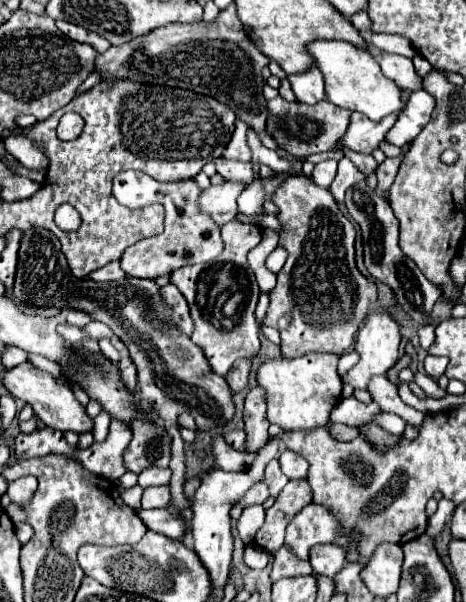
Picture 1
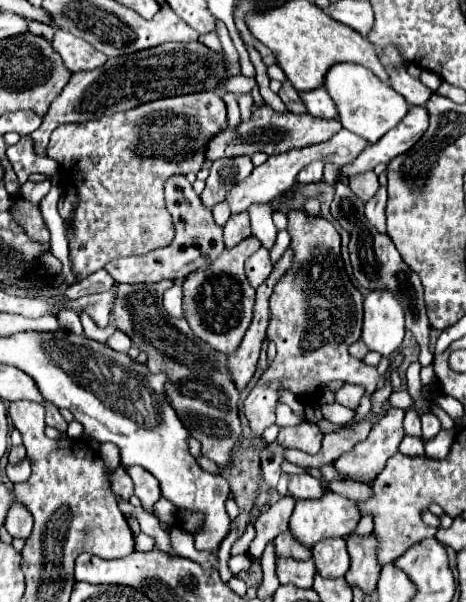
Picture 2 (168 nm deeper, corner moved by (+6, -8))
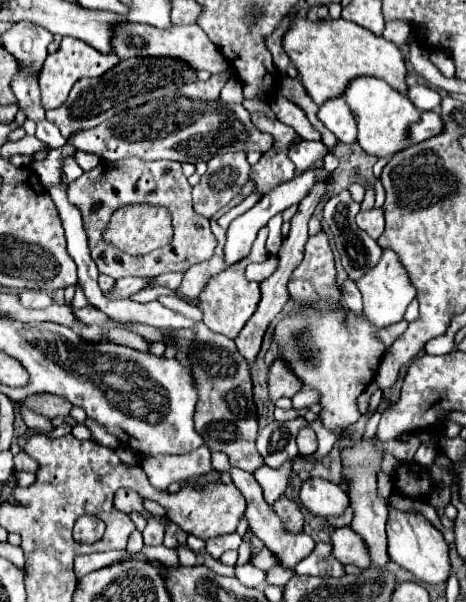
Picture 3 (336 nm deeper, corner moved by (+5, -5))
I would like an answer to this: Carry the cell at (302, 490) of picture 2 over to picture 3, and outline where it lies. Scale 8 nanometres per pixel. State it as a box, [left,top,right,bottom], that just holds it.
[299,477,349,519]

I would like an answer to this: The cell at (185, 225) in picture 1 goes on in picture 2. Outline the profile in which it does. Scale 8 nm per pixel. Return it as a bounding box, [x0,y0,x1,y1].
[106,176,224,282]

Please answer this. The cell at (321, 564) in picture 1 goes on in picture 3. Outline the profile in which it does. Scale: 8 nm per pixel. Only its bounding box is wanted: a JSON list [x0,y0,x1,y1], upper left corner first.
[331,527,371,569]

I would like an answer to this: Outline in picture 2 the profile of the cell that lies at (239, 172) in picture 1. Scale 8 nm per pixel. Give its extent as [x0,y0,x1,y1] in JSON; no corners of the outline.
[202,156,254,208]

